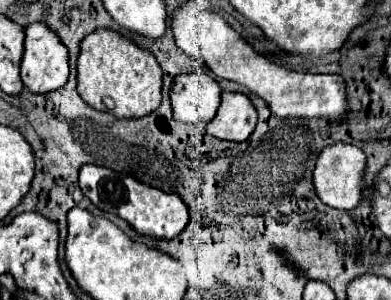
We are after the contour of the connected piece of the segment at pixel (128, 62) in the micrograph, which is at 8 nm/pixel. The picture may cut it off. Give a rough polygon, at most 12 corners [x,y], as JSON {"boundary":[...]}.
{"boundary":[[111,29],[81,41],[77,91],[119,119],[163,101],[161,67]]}

